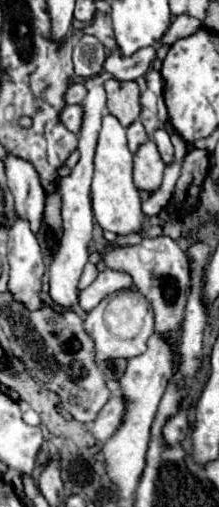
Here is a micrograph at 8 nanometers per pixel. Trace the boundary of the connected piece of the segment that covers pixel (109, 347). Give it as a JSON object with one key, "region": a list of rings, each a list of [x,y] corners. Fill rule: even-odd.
{"region":[[[151,313],[147,315],[145,327],[139,331],[139,335],[135,339],[117,339],[111,333],[89,333],[89,337],[95,343],[95,363],[99,365],[99,363],[105,363],[105,361],[111,361],[117,357],[129,359],[129,357],[141,355],[145,351],[145,345],[147,345],[147,339],[151,337],[151,333],[153,333]]]}

